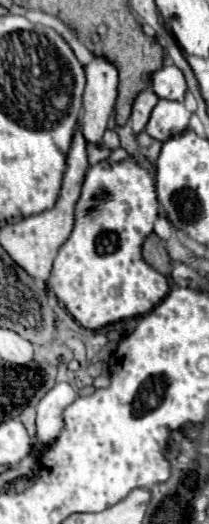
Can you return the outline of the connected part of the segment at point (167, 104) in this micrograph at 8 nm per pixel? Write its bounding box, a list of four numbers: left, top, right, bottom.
[146,99,190,141]

